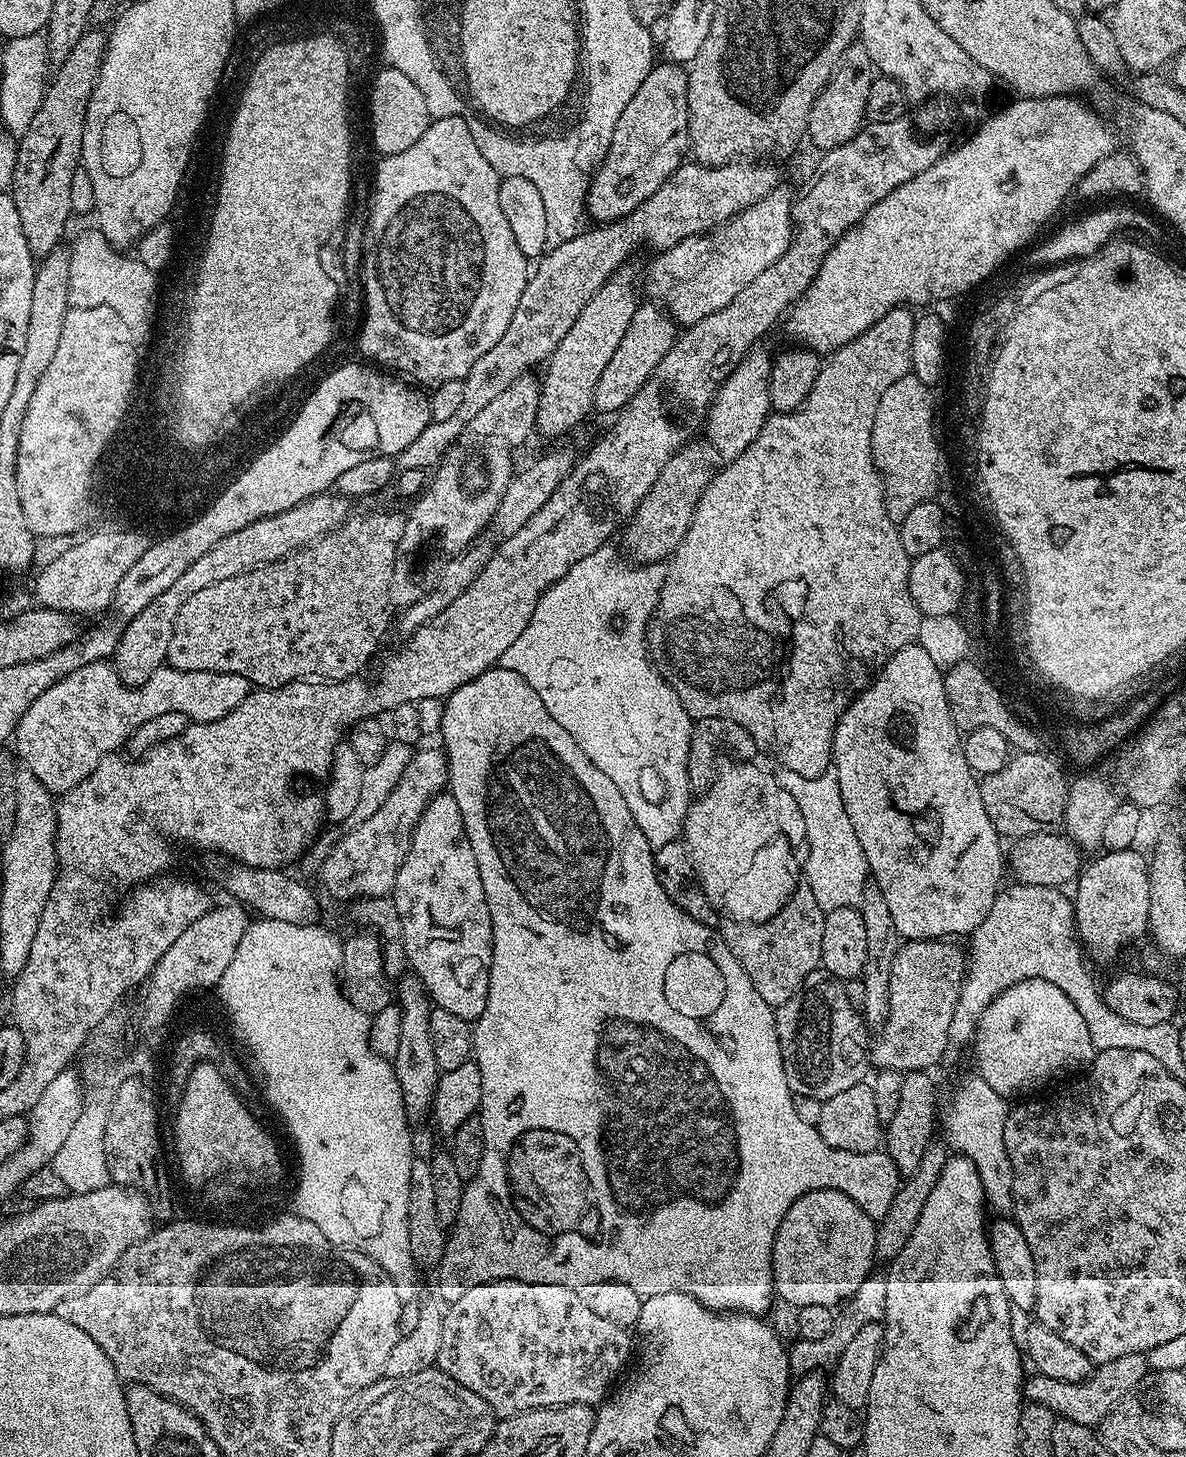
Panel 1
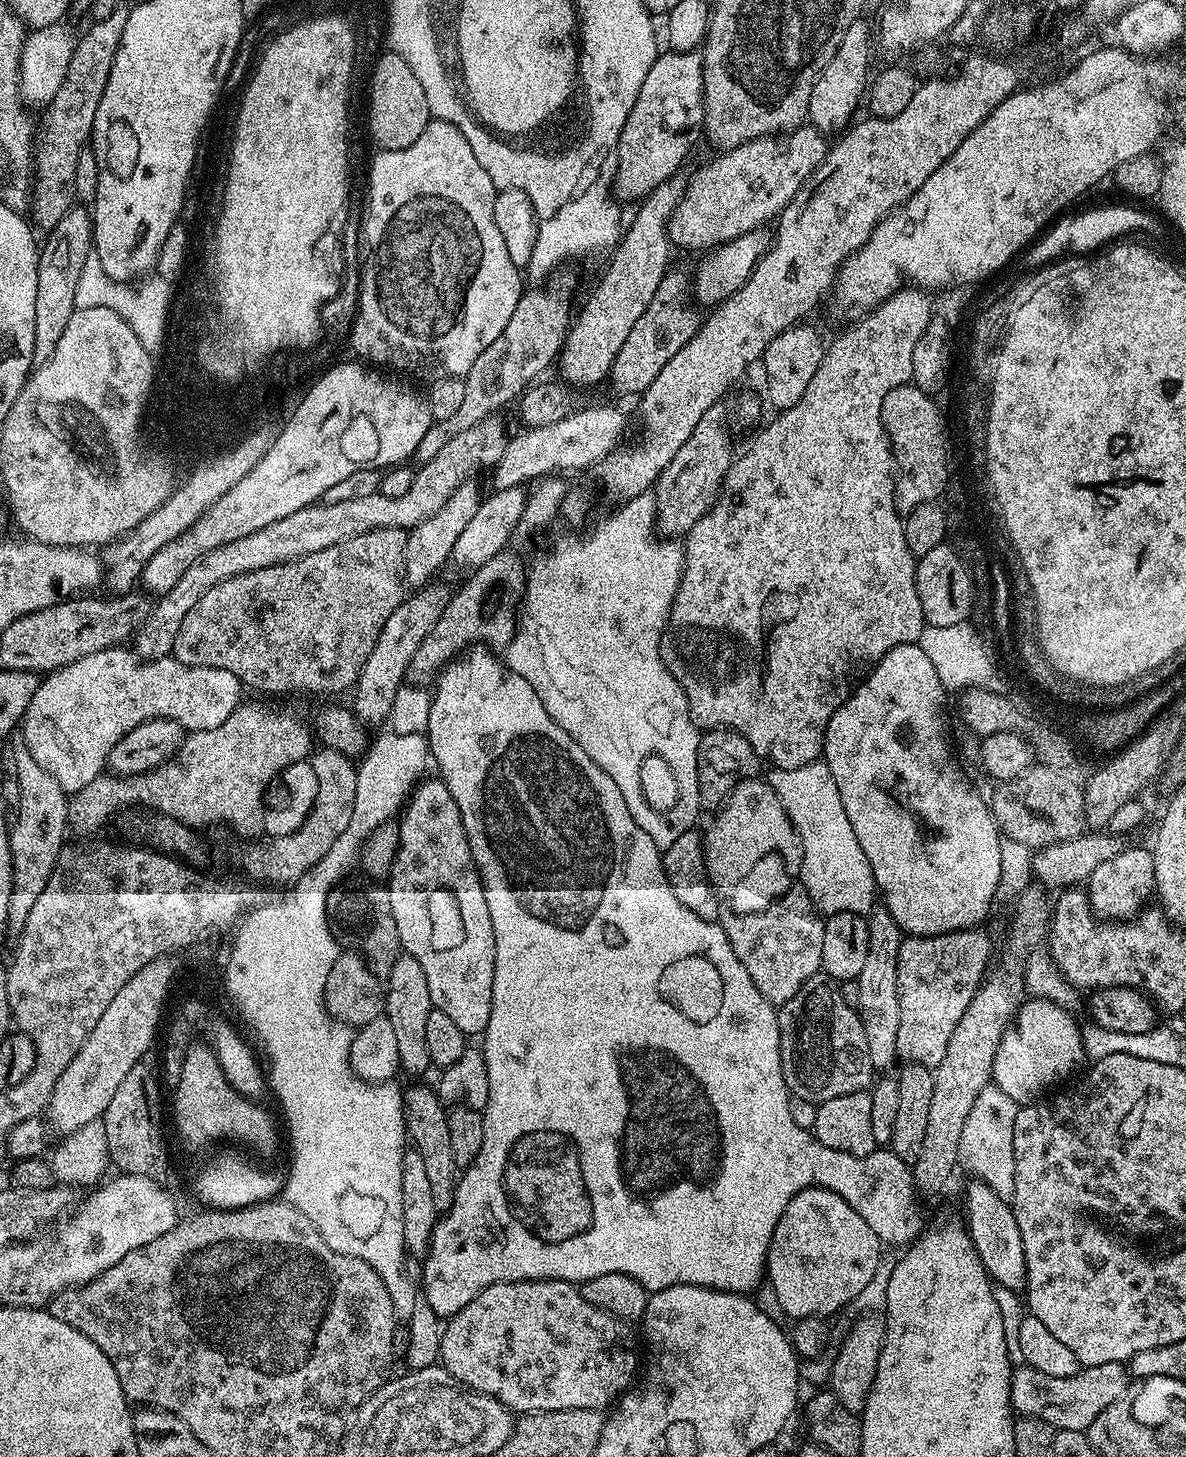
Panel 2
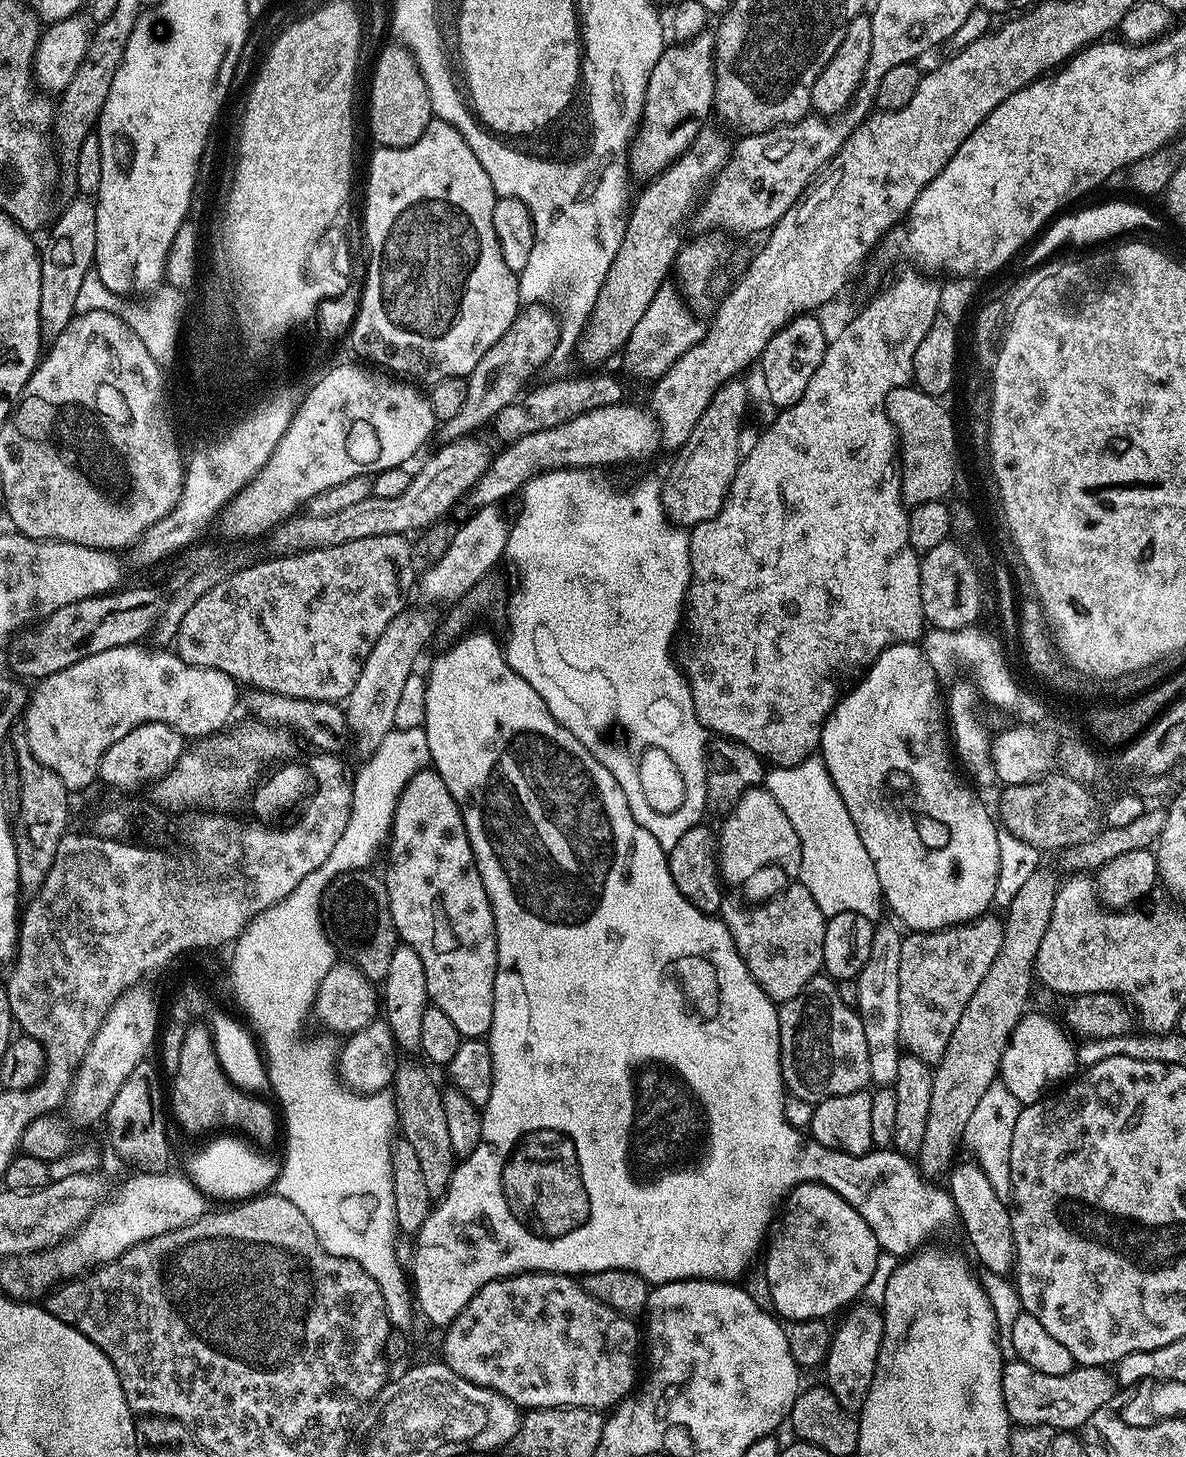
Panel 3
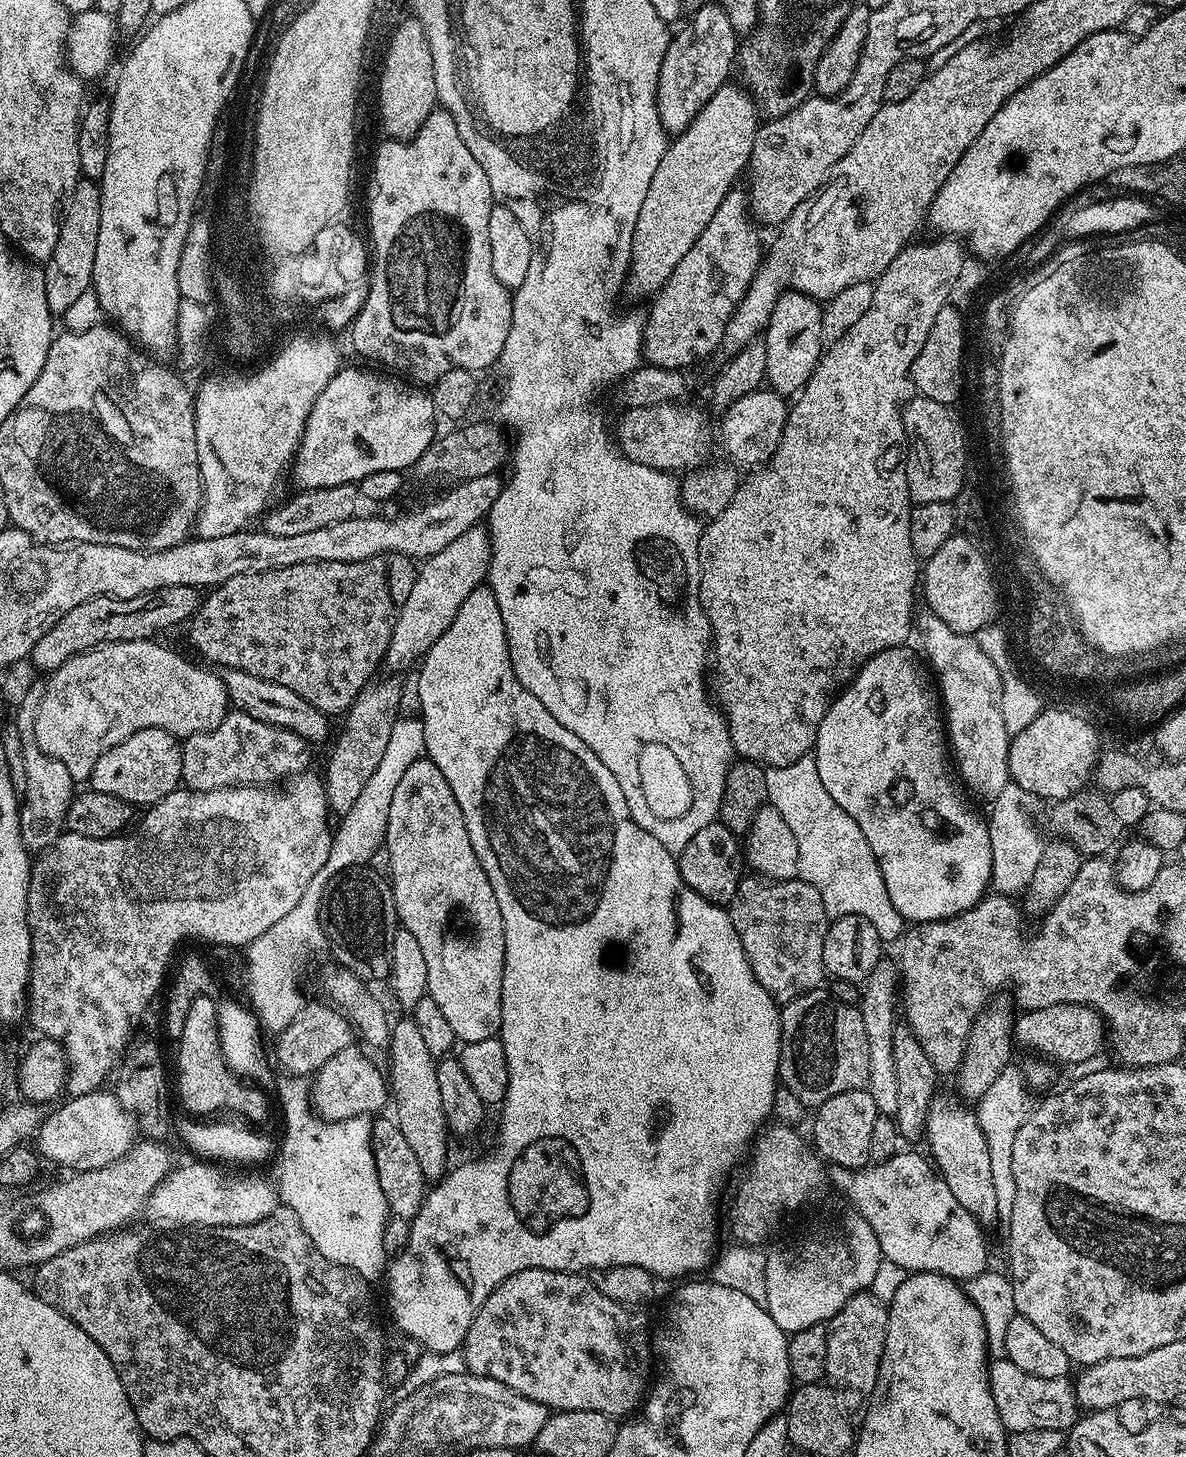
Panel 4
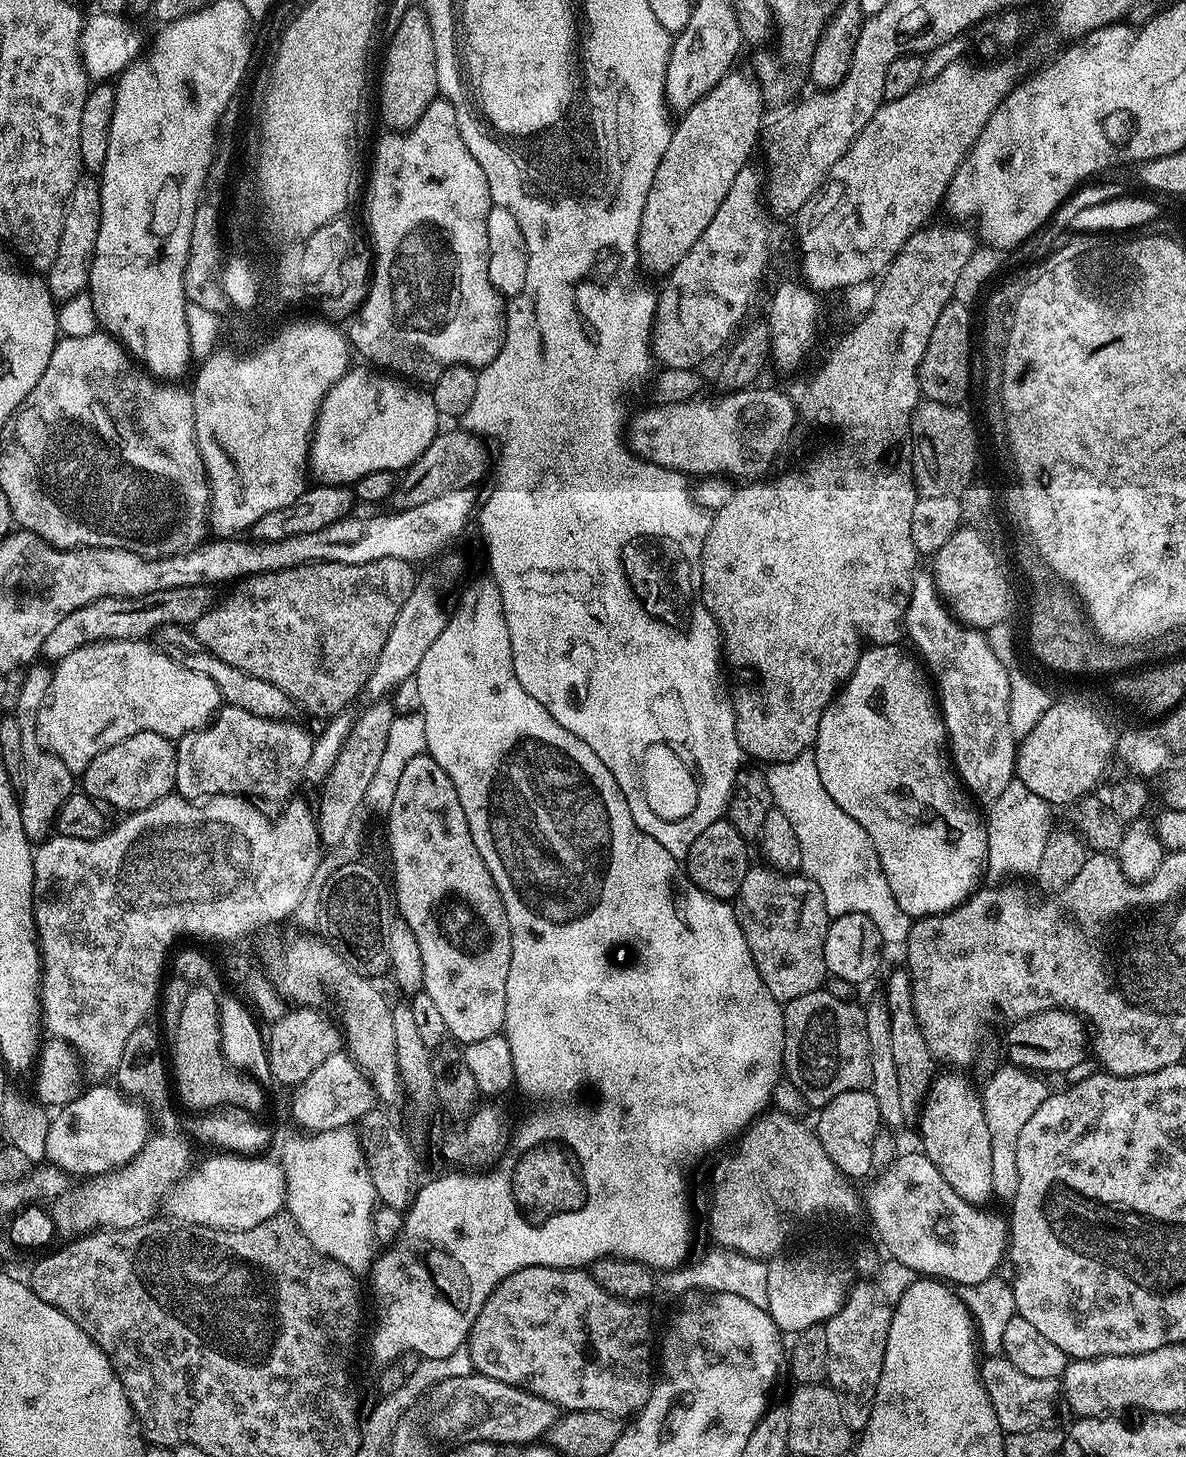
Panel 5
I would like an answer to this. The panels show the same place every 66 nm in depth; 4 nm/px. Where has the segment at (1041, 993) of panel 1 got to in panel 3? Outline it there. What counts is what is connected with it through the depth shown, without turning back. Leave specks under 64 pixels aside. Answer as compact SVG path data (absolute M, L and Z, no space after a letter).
M1033 1010L1017 1022L1017 1026L1012 1032L1011 1043L1002 1056L999 1079L1014 1094L1014 1098L1018 1098L1021 1106L1033 1104L1035 1100L1041 1099L1051 1089L1048 1088L1051 1084L1059 1085L1077 1071L1077 1045L1071 1044L1071 1042L1073 1043L1062 1028L1060 1030L1050 1024Z

